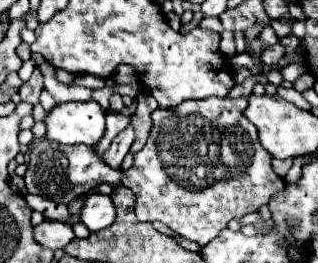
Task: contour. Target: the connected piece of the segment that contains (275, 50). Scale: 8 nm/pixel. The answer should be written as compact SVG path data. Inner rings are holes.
M279 43L268 45L268 47L264 47L264 49L260 51L260 59L262 59L262 63L266 63L266 65L274 66L281 58L281 44Z

